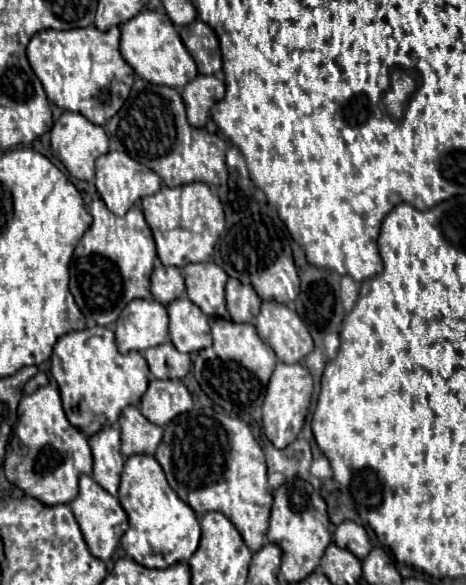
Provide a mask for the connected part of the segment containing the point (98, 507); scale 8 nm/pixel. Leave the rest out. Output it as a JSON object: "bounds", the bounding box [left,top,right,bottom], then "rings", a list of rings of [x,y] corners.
{"bounds":[71,475,129,561],"rings":[[[81,475],[79,477],[79,495],[77,495],[77,499],[71,501],[71,509],[73,509],[73,515],[81,527],[81,533],[85,537],[87,545],[89,545],[89,551],[95,557],[107,561],[113,555],[121,535],[129,529],[127,513],[121,507],[119,499],[113,497],[111,493],[107,493],[105,489],[101,489],[89,475]]]}

